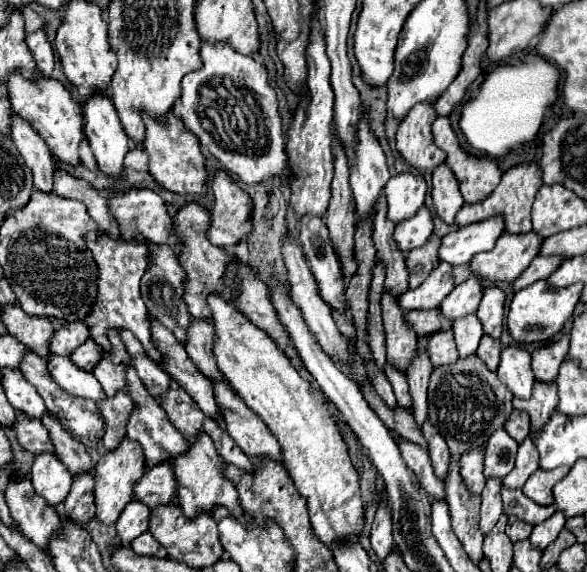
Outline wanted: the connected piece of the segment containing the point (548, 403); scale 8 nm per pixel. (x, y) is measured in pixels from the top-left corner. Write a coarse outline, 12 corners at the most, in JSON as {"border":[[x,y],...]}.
{"border":[[534,384],[528,400],[514,408],[530,414],[534,428],[550,420],[558,406],[556,384]]}

